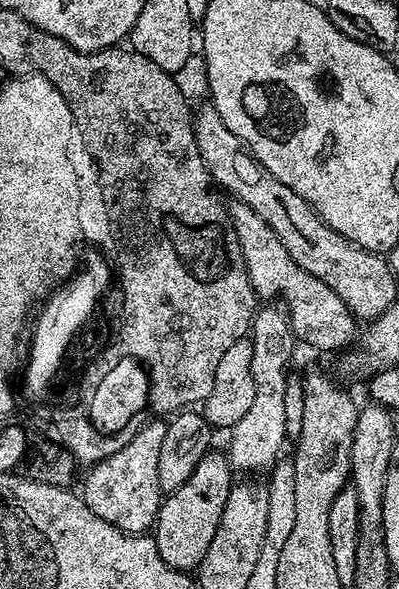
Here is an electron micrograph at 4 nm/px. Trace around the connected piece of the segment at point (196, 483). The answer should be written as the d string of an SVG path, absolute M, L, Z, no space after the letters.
M210 451L205 454L203 459L199 459L195 471L191 471L191 479L187 479L187 483L183 483L183 487L179 487L162 500L155 522L155 540L159 547L159 555L163 559L163 563L167 563L167 567L193 571L200 566L203 555L207 555L207 547L211 547L211 539L215 539L219 519L223 519L223 507L227 507L227 495L233 489L234 484L235 473L230 466L228 456L224 452Z

